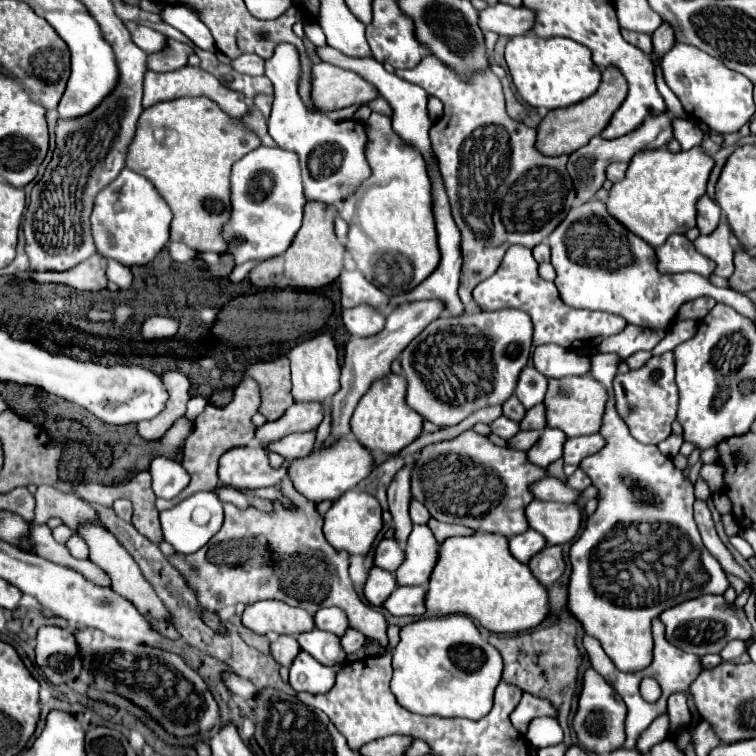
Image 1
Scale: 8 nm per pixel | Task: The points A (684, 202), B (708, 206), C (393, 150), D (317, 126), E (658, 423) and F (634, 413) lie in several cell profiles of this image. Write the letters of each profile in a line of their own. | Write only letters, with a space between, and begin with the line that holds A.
A
B
C
D
E F

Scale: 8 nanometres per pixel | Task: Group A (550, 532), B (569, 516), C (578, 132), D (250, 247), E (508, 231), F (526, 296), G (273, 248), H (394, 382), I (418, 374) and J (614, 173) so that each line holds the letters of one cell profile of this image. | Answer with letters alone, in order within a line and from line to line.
A B
C
D G
E
F
H
I
J

